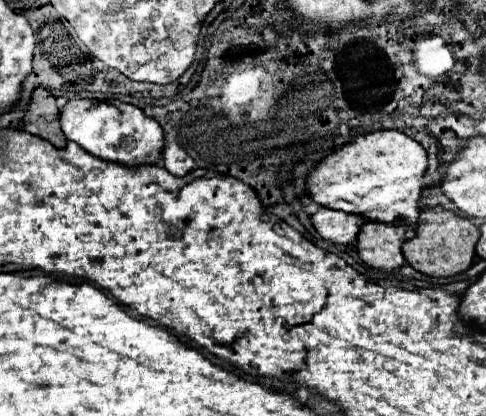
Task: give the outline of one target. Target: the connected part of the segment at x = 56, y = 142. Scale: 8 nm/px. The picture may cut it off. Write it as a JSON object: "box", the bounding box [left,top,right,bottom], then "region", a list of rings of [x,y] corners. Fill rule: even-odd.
{"box":[23,90,67,148],"region":[[[33,90],[31,102],[23,116],[23,130],[49,140],[55,148],[63,148],[67,144],[67,138],[63,136],[59,126],[59,108],[49,90]]]}

